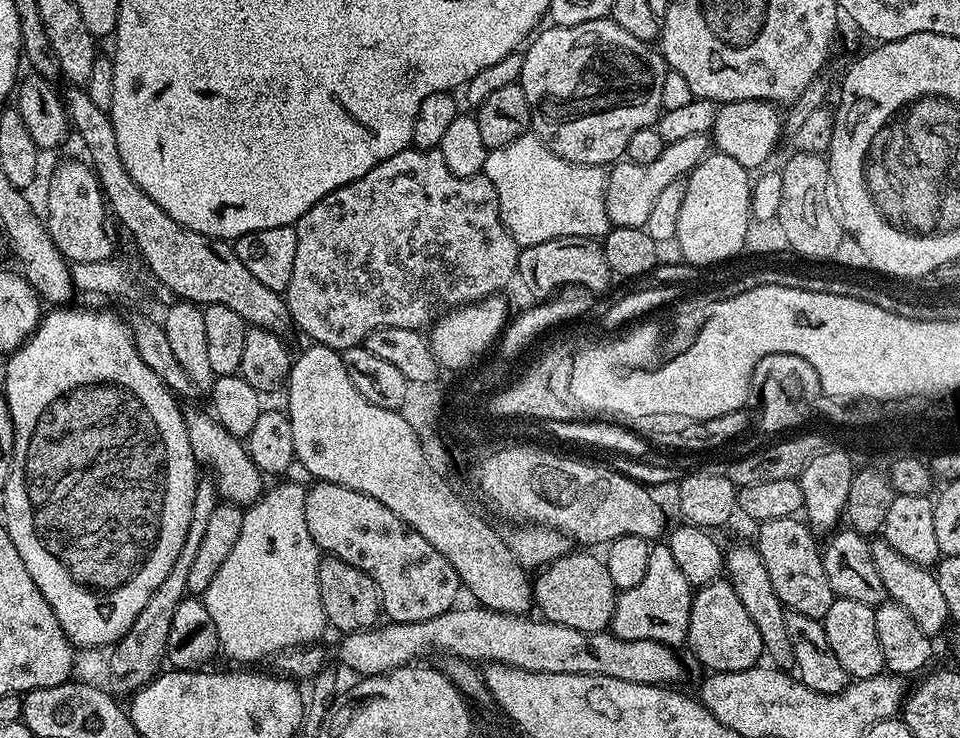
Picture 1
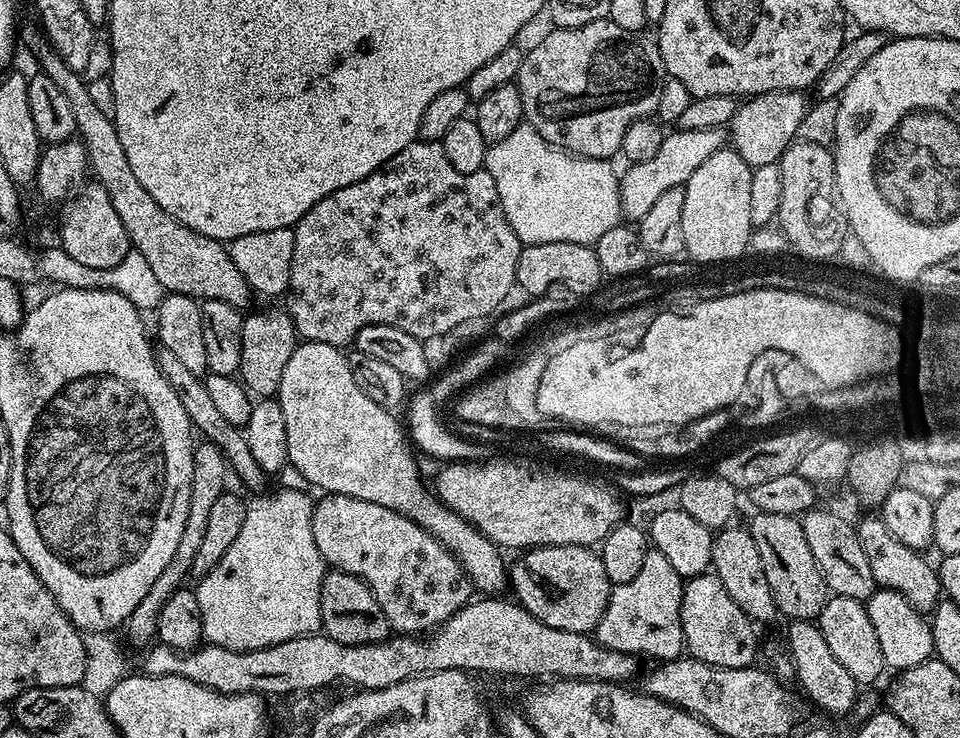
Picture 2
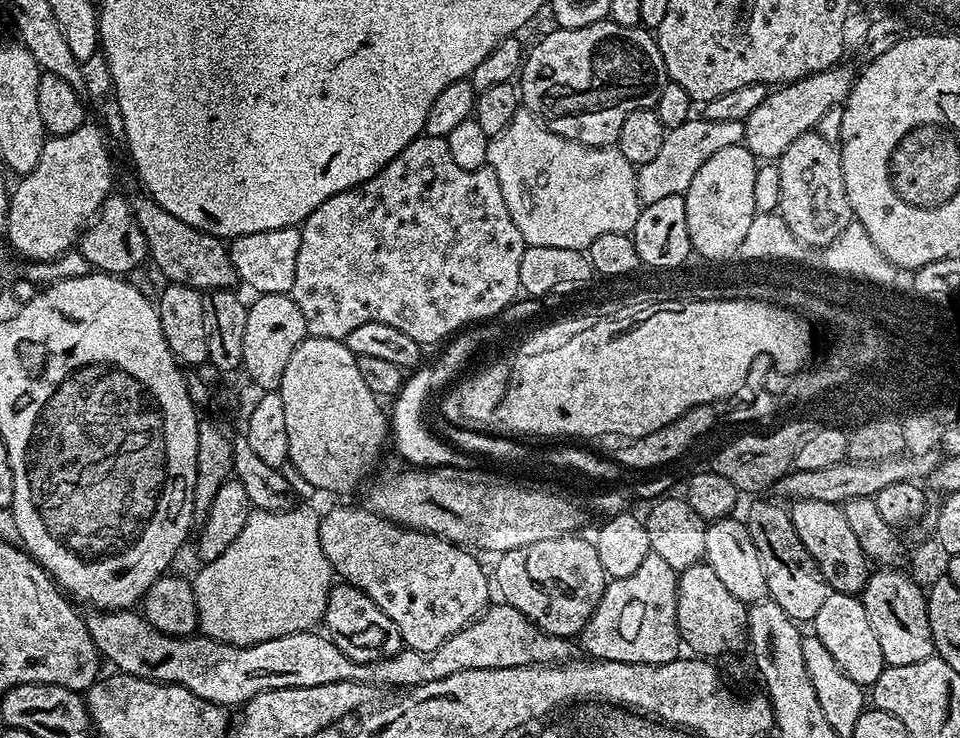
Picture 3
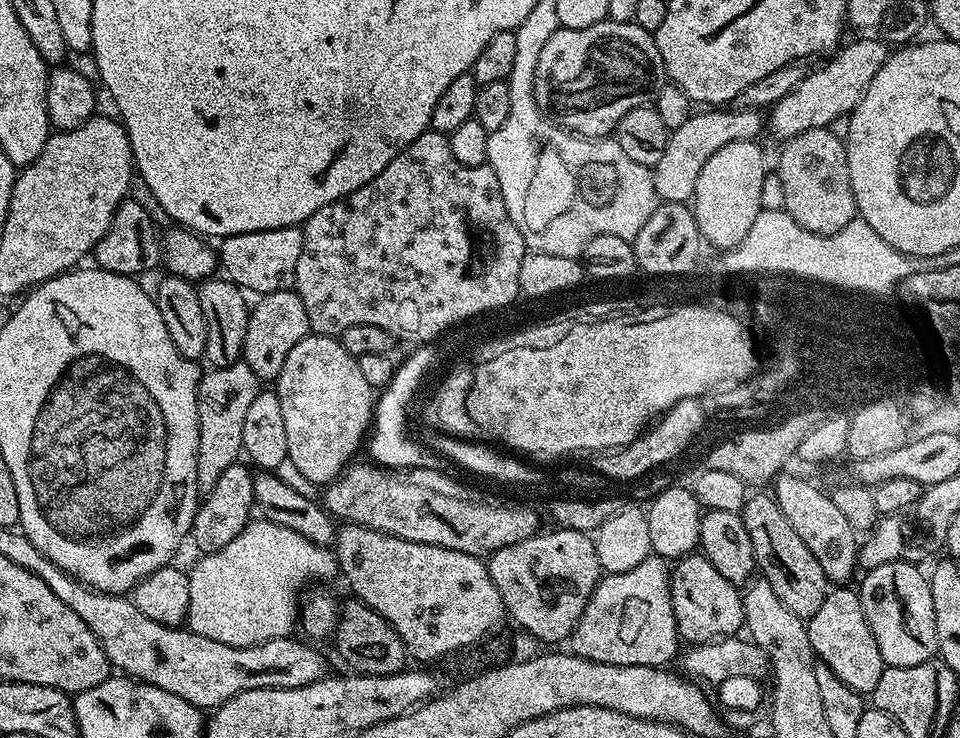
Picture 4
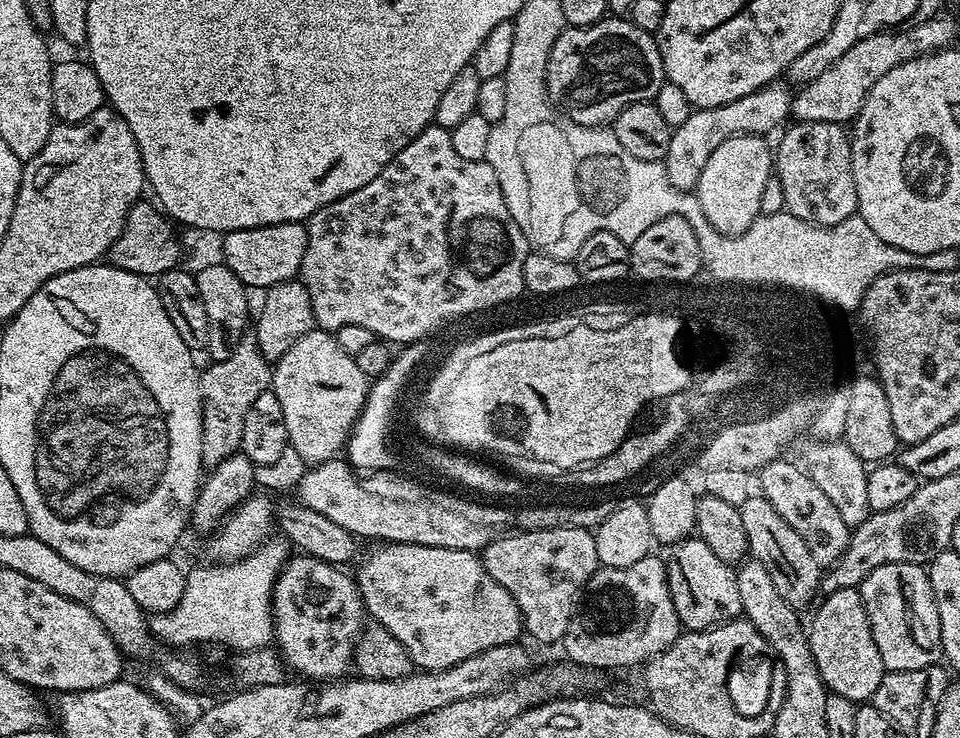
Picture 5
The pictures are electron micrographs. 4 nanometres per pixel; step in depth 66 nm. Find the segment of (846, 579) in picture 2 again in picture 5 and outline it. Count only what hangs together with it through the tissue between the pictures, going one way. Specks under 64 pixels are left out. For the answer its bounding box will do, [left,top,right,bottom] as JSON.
[758,458,850,570]

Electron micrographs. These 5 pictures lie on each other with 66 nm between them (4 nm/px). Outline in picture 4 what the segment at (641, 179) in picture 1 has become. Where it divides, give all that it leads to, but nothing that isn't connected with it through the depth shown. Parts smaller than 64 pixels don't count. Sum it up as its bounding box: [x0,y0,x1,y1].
[652,106,766,204]

